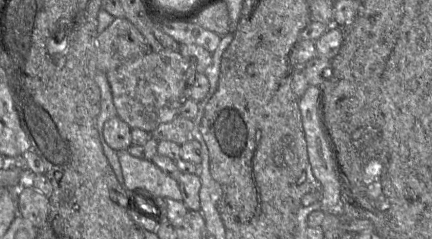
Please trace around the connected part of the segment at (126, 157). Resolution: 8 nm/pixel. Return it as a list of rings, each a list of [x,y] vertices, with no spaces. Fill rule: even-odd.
[[[127,150],[117,152],[124,187],[129,195],[137,195],[139,199],[148,199],[142,197],[142,192],[140,192],[147,191],[164,199],[182,201],[178,181],[163,172],[152,161],[134,157]]]

